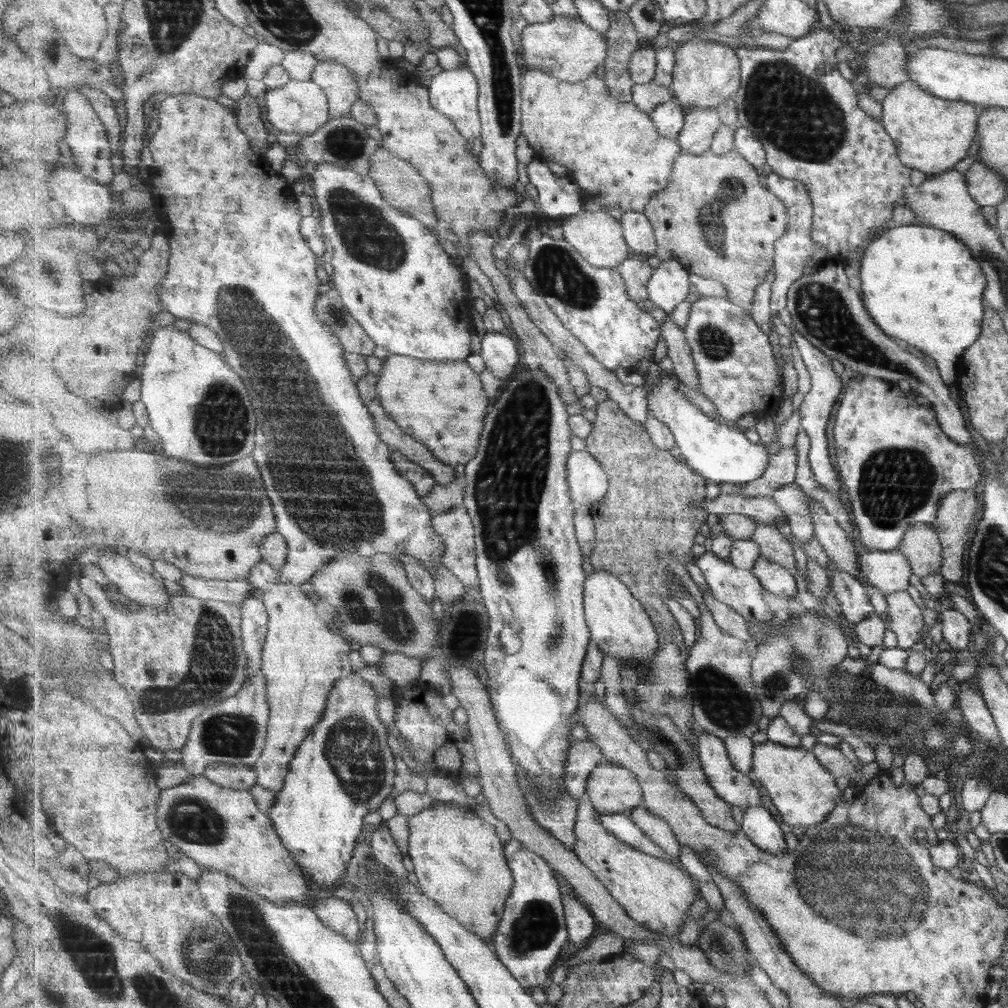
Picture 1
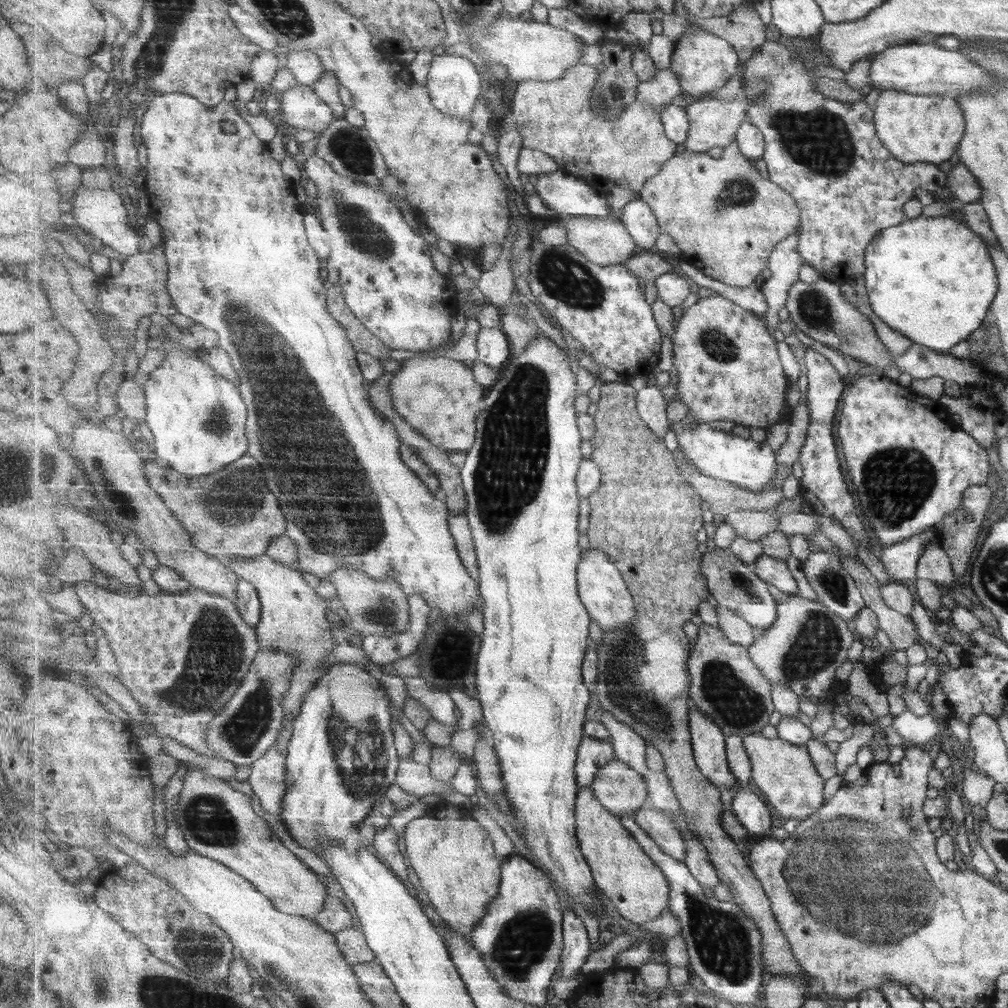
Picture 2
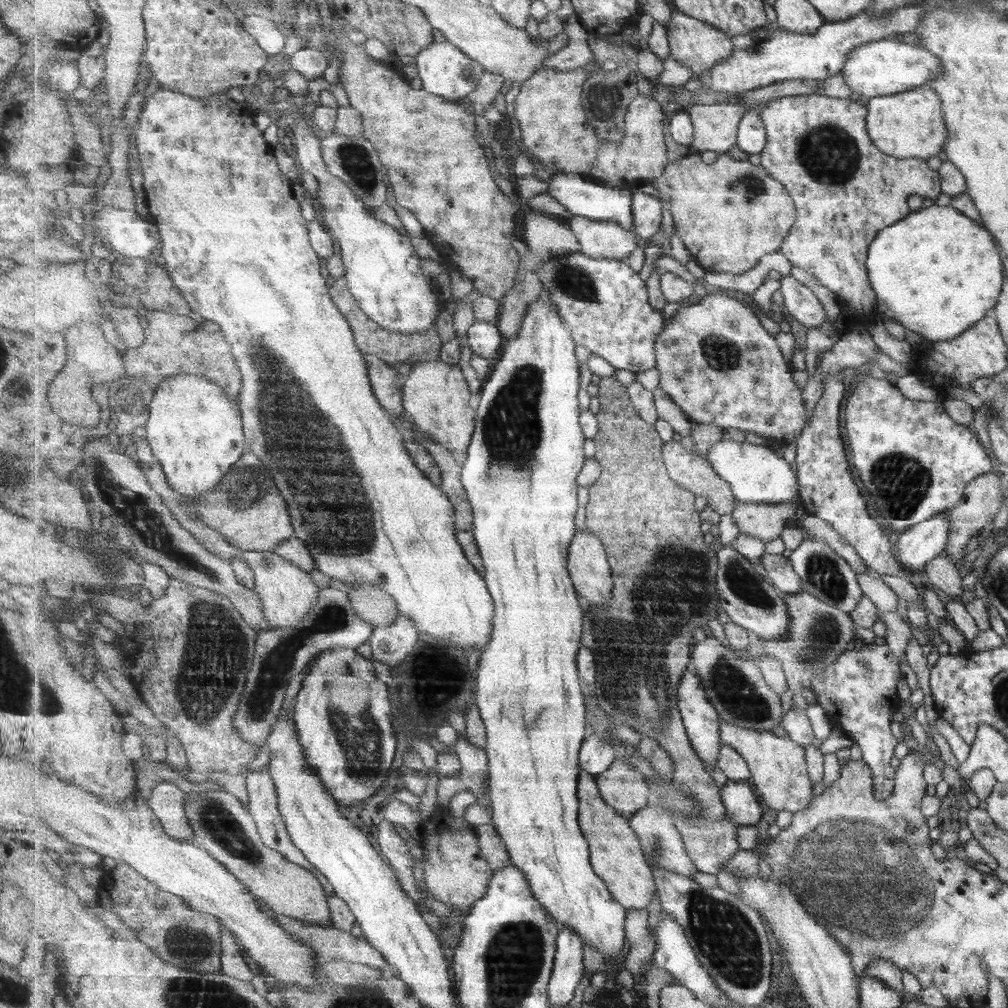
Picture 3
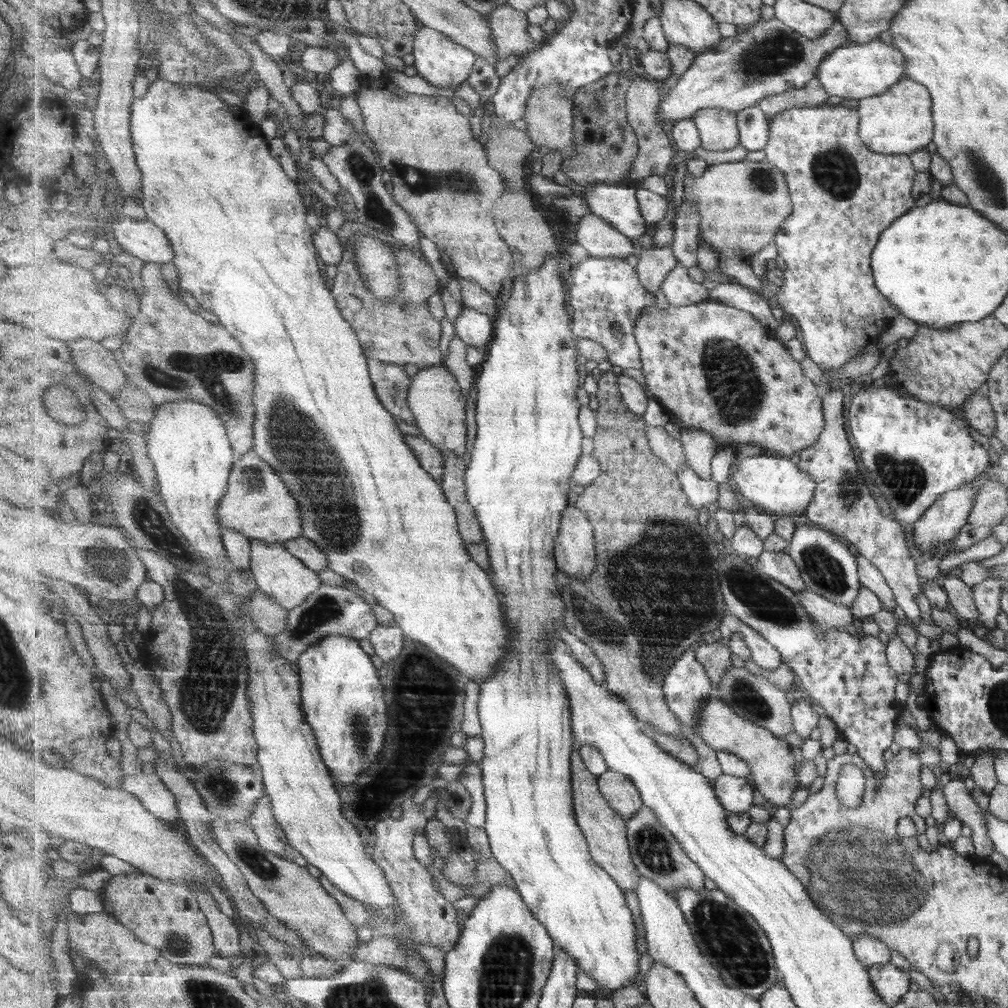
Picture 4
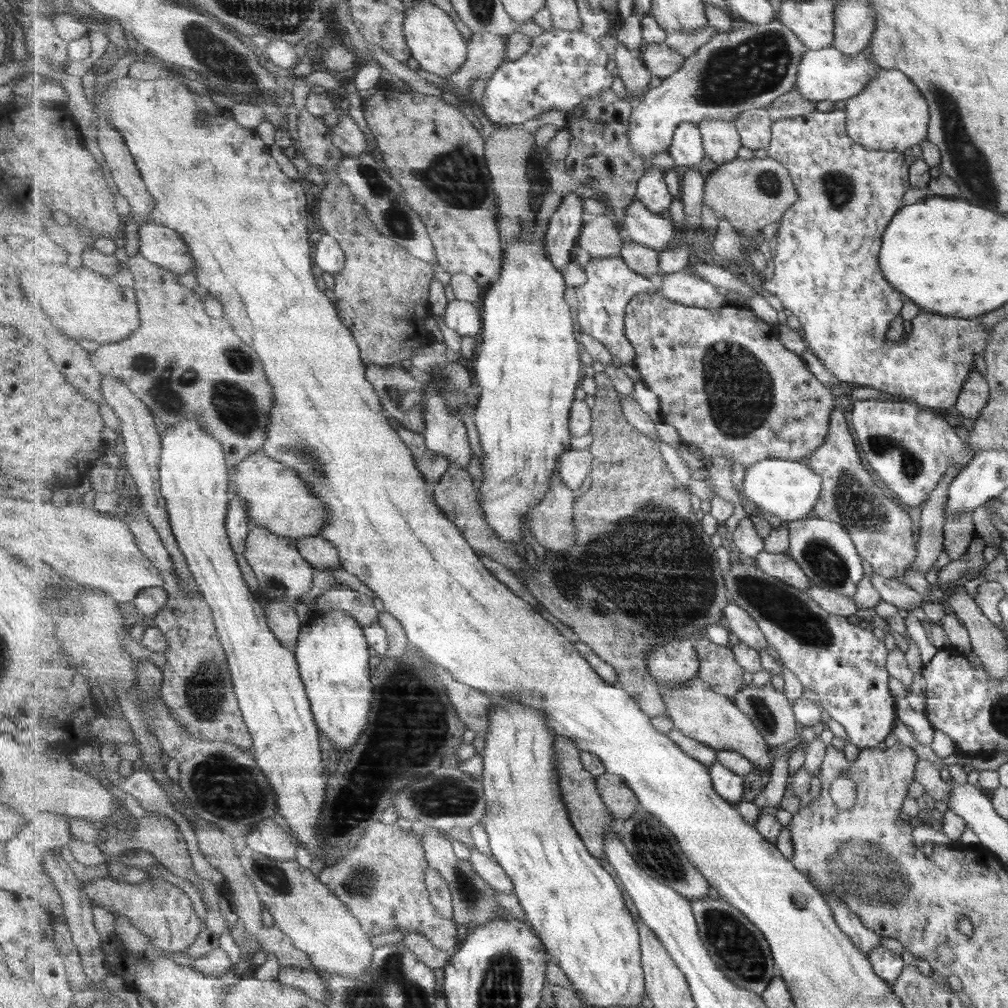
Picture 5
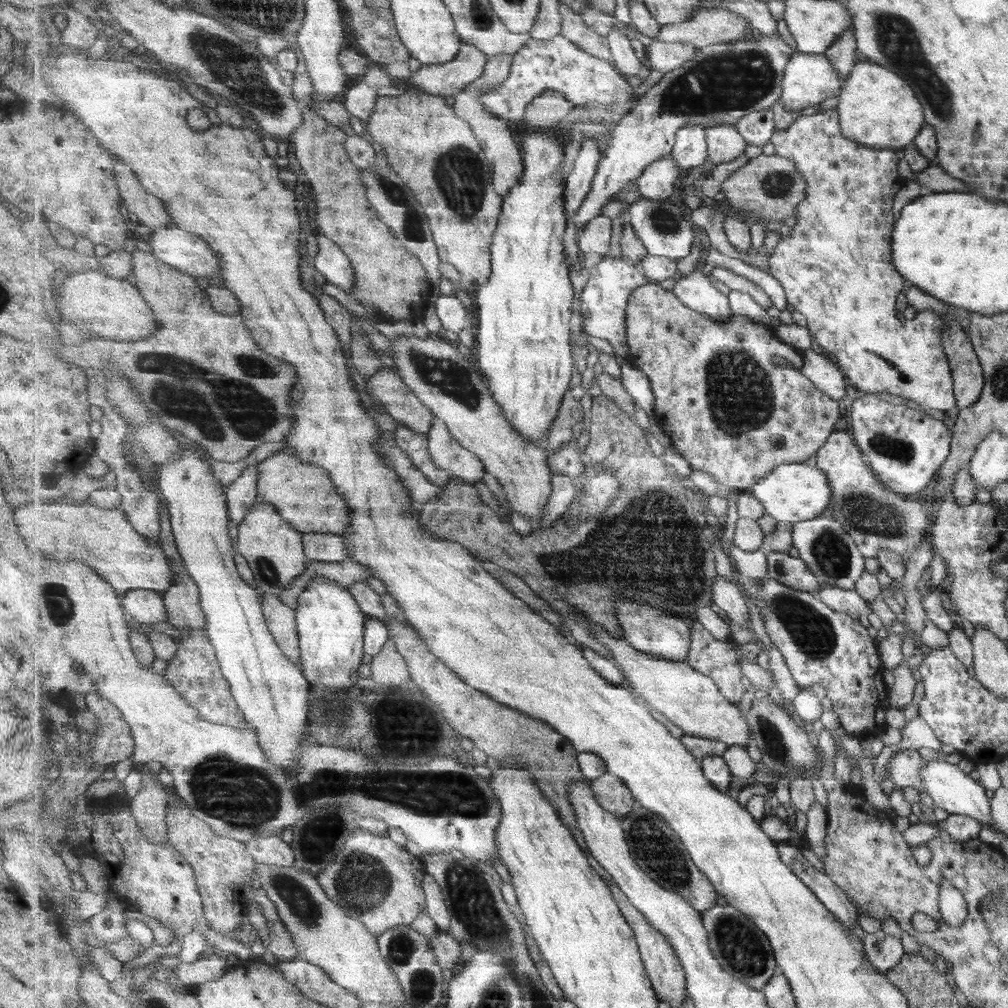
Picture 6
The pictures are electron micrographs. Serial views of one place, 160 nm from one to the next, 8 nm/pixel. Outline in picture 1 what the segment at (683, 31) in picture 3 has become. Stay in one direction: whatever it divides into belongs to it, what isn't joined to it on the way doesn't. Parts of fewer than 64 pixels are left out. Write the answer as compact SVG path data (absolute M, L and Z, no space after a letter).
M697 37L686 38L675 47L659 48L658 67L653 80L671 86L675 100L687 111L696 108L717 108L733 98L741 88L741 59L735 48L727 42L709 41Z

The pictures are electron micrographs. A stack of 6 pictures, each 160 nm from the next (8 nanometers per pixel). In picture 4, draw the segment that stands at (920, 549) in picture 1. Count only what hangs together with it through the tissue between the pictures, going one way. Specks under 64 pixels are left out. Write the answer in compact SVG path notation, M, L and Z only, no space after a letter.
M948 573L939 578L938 583L945 591L948 603L955 610L957 616L967 620L969 626L978 624L977 609L972 601L971 589L955 574Z

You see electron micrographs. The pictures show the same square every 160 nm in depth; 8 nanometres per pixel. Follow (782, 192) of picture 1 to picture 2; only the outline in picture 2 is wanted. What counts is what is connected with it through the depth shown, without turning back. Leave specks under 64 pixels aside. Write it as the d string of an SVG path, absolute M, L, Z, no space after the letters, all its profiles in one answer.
M799 231L787 240L776 244L769 259L768 269L771 276L763 283L761 290L769 304L769 312L763 315L767 330L775 334L779 328L779 310L786 308L789 299L789 289L799 282L799 268L806 260L798 251L800 243Z

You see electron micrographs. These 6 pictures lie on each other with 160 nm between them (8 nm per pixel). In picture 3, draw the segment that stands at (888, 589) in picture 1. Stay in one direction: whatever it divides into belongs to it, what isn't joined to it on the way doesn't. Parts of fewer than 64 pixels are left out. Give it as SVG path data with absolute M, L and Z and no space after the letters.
M945 513L911 524L902 533L894 535L894 558L904 569L911 573L922 571L926 562L943 554L948 529Z

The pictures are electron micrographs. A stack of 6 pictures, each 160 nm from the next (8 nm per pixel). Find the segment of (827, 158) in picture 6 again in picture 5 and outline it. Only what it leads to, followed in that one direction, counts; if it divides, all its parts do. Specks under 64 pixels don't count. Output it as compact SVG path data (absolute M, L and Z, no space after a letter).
M835 108L829 111L813 111L794 119L783 119L774 121L772 124L772 139L770 147L767 149L768 157L781 161L783 165L792 174L793 183L796 185L800 194L800 199L793 204L782 218L778 236L776 240L776 255L773 257L775 264L774 275L771 280L765 280L763 287L779 299L787 313L795 315L802 324L801 332L804 339L808 342L808 348L814 352L821 364L839 381L851 382L857 386L868 386L890 395L900 396L904 399L911 398L913 403L927 408L949 408L955 404L957 395L966 381L968 371L974 368L973 354L982 354L986 345L986 339L990 337L991 329L982 327L979 318L961 319L949 316L941 316L935 312L920 311L910 320L911 331L904 334L903 338L893 341L885 341L885 332L889 328L889 322L899 314L902 307L903 296L895 290L885 279L883 271L879 265L880 243L883 239L883 233L892 216L901 208L901 199L903 193L908 188L907 170L904 154L895 151L879 151L875 149L866 149L864 146L853 141L847 133L847 114Z

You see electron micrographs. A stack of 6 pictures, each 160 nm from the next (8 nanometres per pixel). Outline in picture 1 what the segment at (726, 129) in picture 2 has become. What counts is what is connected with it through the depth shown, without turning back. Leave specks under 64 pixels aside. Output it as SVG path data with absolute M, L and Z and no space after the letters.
M715 108L692 109L687 111L685 126L676 141L682 150L693 155L703 155L711 148L715 133L721 125L719 112Z

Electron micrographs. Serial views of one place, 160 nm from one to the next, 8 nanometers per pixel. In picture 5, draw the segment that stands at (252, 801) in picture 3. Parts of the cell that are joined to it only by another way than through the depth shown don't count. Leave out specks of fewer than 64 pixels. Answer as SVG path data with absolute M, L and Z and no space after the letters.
M273 819L262 820L241 843L285 864L297 860L297 848L294 842L291 842L288 828Z

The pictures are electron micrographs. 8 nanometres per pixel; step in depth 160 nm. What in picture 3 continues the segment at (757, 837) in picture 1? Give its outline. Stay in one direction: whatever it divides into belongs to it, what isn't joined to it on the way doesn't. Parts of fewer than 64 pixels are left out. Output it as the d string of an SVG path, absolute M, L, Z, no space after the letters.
M728 779L727 785L720 789L720 791L724 797L724 805L728 808L729 819L732 819L739 825L755 825L761 822L761 816L763 816L761 804L759 804L759 800L755 796L755 790L747 782Z

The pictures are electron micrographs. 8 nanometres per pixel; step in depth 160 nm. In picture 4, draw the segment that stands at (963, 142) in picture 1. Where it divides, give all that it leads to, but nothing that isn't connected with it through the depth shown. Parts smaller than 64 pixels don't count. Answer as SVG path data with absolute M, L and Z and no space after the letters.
M902 76L880 95L859 99L857 103L859 135L871 152L909 155L925 149L931 142L933 121L930 115L930 94L917 81Z

